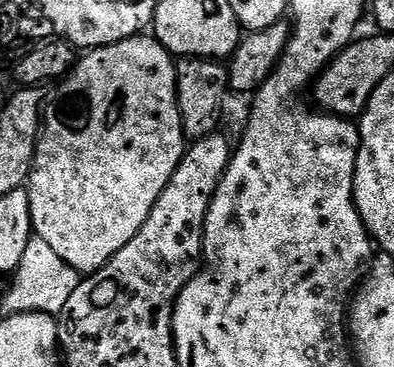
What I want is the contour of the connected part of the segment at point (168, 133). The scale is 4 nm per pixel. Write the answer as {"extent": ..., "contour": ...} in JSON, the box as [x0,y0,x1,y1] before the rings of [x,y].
{"extent":[28,36,188,276],"contour":[[[135,36],[128,40],[120,40],[111,46],[99,46],[91,49],[89,52],[77,59],[74,63],[74,69],[67,73],[66,77],[57,83],[54,95],[49,95],[48,101],[44,106],[44,125],[41,127],[38,136],[38,146],[34,149],[34,164],[30,168],[28,179],[28,189],[30,191],[30,215],[34,225],[33,233],[44,244],[60,256],[71,268],[77,270],[79,275],[85,276],[93,274],[95,270],[100,269],[109,258],[116,256],[136,232],[148,220],[148,212],[156,204],[156,200],[164,192],[168,180],[172,180],[172,172],[180,164],[183,154],[188,149],[188,139],[182,132],[182,117],[178,111],[178,89],[176,88],[176,76],[178,67],[175,59],[169,50],[158,43],[157,38],[153,36]]]}

